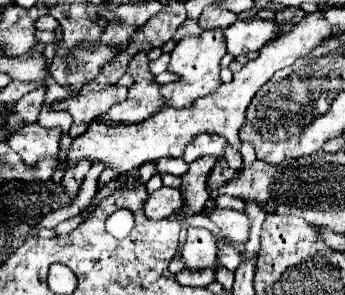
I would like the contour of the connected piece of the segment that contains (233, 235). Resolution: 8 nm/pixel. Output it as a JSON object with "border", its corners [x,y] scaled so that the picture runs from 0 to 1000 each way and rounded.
{"border":[[[635,698],[617,705],[588,705],[583,712],[588,732],[612,739],[646,786],[641,807],[629,807],[629,820],[687,820],[687,827],[710,827],[716,800],[722,800],[722,739],[699,719],[675,719],[675,712],[646,712]]]}

